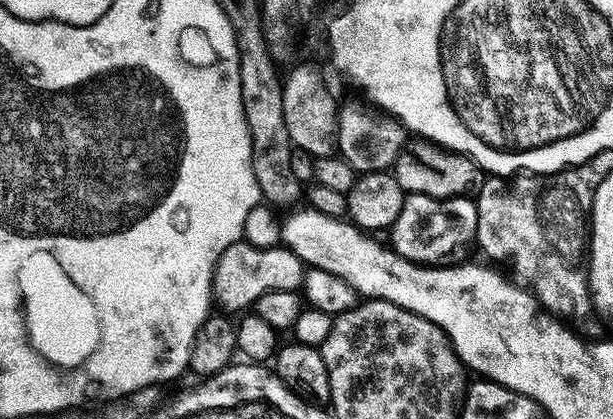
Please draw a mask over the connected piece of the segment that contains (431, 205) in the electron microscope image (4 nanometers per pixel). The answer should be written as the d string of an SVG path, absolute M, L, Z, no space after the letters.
M407 195L402 212L389 229L388 240L394 251L415 264L446 266L467 259L466 251L476 240L478 205L473 199L437 200L431 196Z

